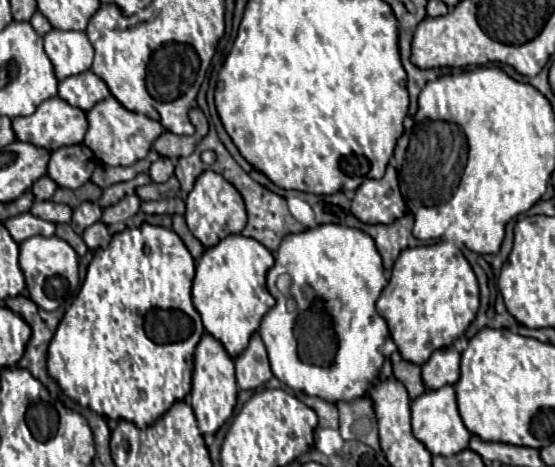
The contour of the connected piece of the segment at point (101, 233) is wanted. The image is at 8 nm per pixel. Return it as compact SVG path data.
M97 221L93 223L93 227L87 227L83 233L83 241L87 243L89 249L99 249L99 247L107 247L111 241L111 235L107 233L107 225Z

